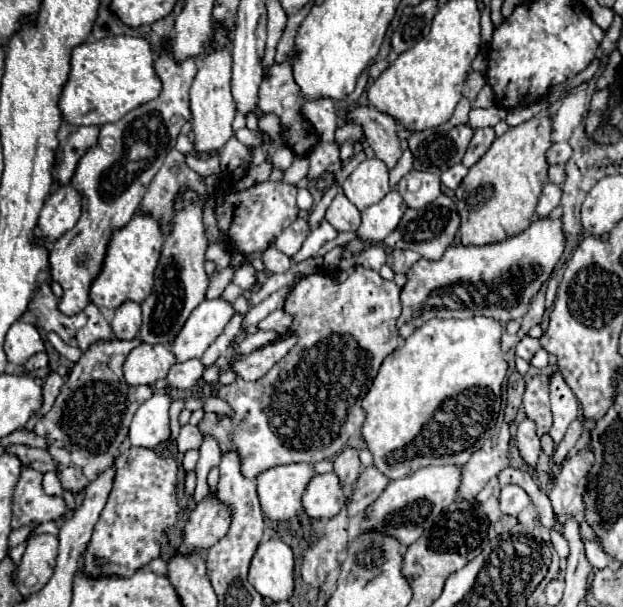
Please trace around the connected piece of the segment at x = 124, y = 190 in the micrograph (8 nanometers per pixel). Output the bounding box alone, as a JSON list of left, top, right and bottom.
[49,54,197,314]

